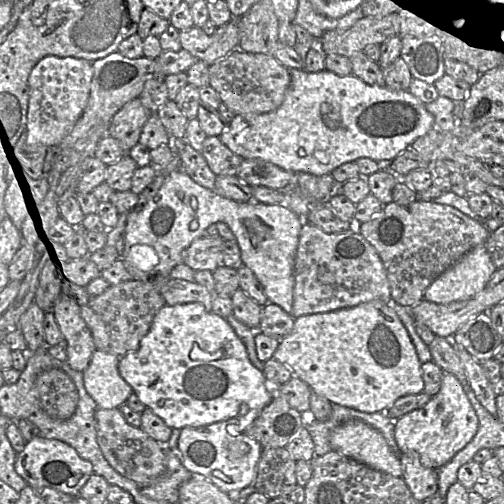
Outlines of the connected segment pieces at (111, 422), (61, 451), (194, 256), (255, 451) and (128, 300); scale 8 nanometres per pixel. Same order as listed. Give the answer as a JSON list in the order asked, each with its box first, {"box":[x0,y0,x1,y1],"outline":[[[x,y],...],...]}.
[{"box":[96,409,167,488],"outline":[[[112,409],[96,411],[97,443],[110,464],[121,476],[135,482],[139,488],[150,487],[162,480],[167,471],[163,450],[146,436],[142,429],[128,425],[122,412]]]},{"box":[15,435,94,496],"outline":[[[34,435],[26,443],[23,451],[17,454],[15,469],[27,485],[35,488],[52,488],[73,496],[79,496],[81,488],[94,474],[91,463],[80,458],[71,446],[62,441],[47,439],[39,435]]]},{"box":[182,237,224,271],"outline":[[[221,237],[195,239],[182,253],[182,263],[194,271],[214,271],[223,266],[224,240]]]},{"box":[178,422,262,498],"outline":[[[217,422],[203,428],[185,428],[180,432],[178,449],[181,462],[191,478],[203,479],[230,498],[242,489],[253,486],[262,446],[245,433],[232,435],[227,431],[228,422]]]},{"box":[80,279,165,359],"outline":[[[130,279],[110,285],[102,294],[90,297],[80,310],[97,350],[113,354],[120,359],[136,351],[148,334],[157,313],[165,306],[160,292],[152,285]]]}]

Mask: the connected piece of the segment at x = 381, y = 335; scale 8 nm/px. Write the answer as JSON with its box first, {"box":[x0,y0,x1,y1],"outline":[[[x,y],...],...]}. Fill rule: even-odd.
{"box":[273,301,424,413],"outline":[[[371,301],[356,307],[295,318],[292,332],[280,339],[273,357],[286,366],[293,377],[305,382],[311,391],[340,405],[366,413],[387,411],[399,398],[424,390],[421,362],[415,346],[392,304]]]}

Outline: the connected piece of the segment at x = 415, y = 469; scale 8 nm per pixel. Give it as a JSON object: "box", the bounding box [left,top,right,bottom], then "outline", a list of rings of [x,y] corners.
{"box":[400,453,438,502],"outline":[[[400,453],[402,478],[413,497],[419,502],[432,497],[438,491],[437,469],[425,467],[418,458]]]}

